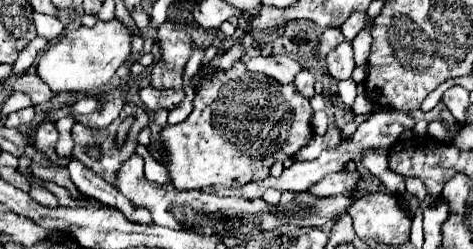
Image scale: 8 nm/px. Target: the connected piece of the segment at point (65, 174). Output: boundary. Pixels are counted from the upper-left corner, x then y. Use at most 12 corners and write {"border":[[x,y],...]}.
{"border":[[31,163],[31,172],[43,181],[66,187],[77,206],[86,207],[69,172],[63,167]]}

